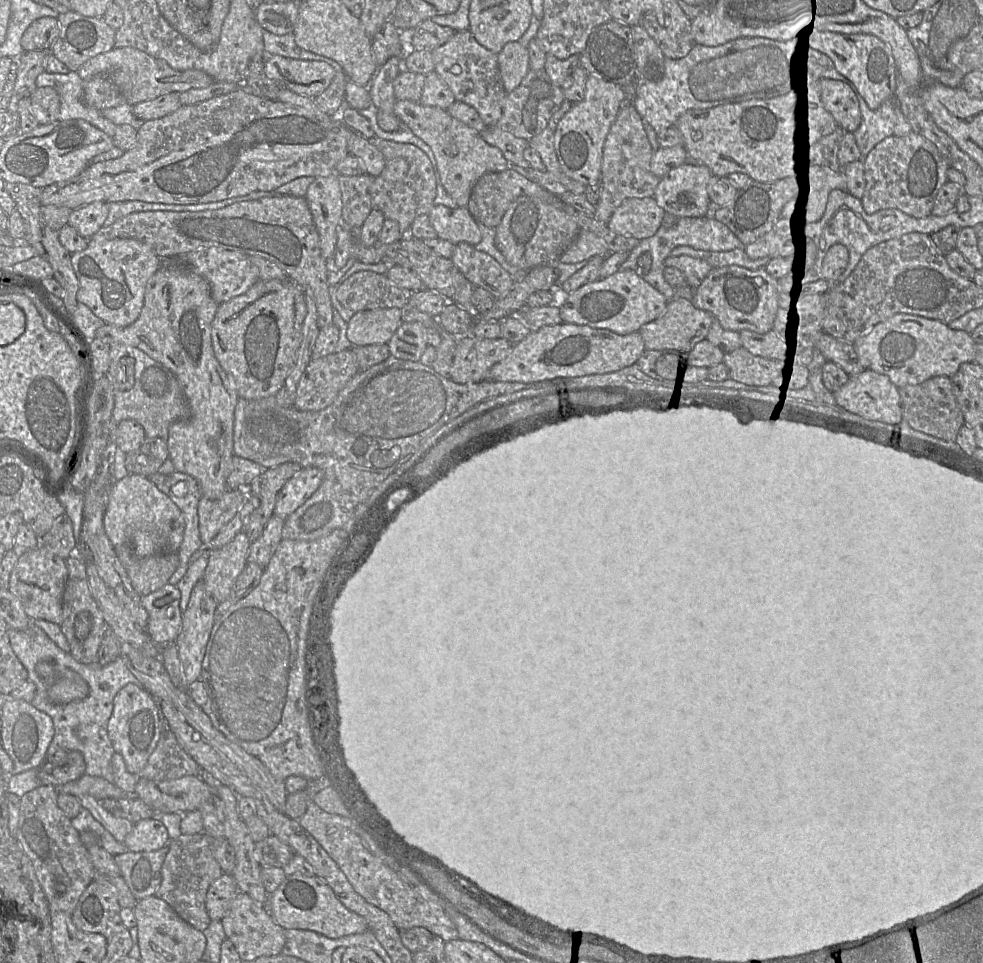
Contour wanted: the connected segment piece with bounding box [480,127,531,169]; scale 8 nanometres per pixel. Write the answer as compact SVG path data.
M487 127L481 133L482 138L491 146L501 150L505 159L510 164L515 164L524 169L530 169L530 164L524 158L524 150L528 147L528 140L518 138L509 132L504 132L497 127Z

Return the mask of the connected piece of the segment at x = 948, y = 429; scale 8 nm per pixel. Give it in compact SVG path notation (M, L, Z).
M948 376L932 377L920 384L899 387L903 419L915 430L931 436L956 441L965 425L964 415L953 393L953 384Z

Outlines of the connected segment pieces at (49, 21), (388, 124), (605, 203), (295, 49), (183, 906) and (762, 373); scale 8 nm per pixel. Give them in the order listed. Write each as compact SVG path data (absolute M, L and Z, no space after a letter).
M41 17L32 22L21 38L24 51L50 51L54 41L60 33L58 19L54 17Z
M391 57L378 68L369 85L372 102L377 108L378 125L387 132L394 132L405 126L394 112L394 104L397 100L394 80L402 70L403 57Z
M624 103L605 139L601 165L601 193L594 218L607 223L614 210L627 198L653 197L660 182L650 170L654 149L634 104Z
M263 29L264 51L266 55L280 55L287 58L299 60L315 60L330 64L336 71L344 71L343 67L336 61L303 50L295 43L294 34L276 35Z
M206 833L181 834L168 842L168 851L161 868L161 883L154 896L167 902L171 908L186 922L200 931L204 931L211 922L206 908L206 894L211 883L224 874L216 861L211 848L211 839Z
M743 346L725 353L722 362L730 369L730 378L748 385L770 385L779 373L776 359L754 355Z

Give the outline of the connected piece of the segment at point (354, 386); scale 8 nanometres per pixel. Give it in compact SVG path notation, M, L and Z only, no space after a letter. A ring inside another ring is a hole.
M390 355L383 362L369 367L366 370L359 371L351 380L345 385L345 387L339 392L335 401L327 408L320 411L300 411L294 406L288 408L282 408L278 406L275 396L271 396L265 399L256 401L247 401L239 398L235 408L235 422L234 422L234 456L248 459L262 466L263 469L273 468L278 465L293 462L299 464L302 469L305 468L319 468L323 471L324 476L321 485L316 492L297 510L285 518L285 523L282 532L283 539L298 540L298 541L314 541L319 538L325 537L334 530L345 530L348 536L352 531L353 526L357 520L366 512L369 506L374 500L385 490L385 488L395 480L402 472L409 468L414 461L437 439L443 434L447 433L451 429L455 428L464 420L472 417L475 414L483 412L493 406L518 399L524 396L536 395L544 392L549 392L555 389L575 388L585 386L597 386L597 385L622 385L630 389L639 390L652 390L667 392L667 387L663 386L659 381L651 378L645 374L637 363L624 367L618 371L609 373L590 374L585 376L576 377L556 377L553 389L549 388L529 388L525 382L509 382L509 381L493 381L490 379L484 379L479 382L466 382L457 383L451 380L449 377L443 376L436 372L432 367L422 364L420 361L411 361L396 358Z

